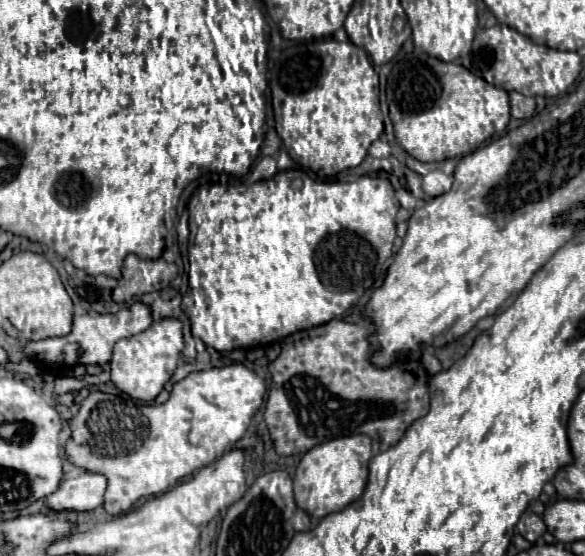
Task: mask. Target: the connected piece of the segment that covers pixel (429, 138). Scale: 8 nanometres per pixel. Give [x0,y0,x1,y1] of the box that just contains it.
[386,51,510,161]

